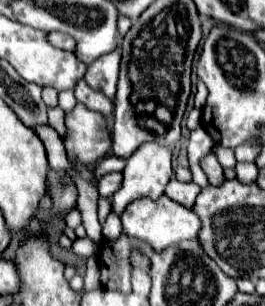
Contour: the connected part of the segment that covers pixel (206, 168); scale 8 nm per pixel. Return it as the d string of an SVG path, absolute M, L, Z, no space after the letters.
M210 151L202 161L200 161L200 167L202 171L208 175L208 181L212 185L220 185L224 181L224 173L222 173L222 165L218 163L214 151Z

